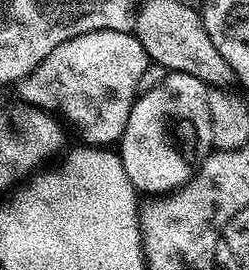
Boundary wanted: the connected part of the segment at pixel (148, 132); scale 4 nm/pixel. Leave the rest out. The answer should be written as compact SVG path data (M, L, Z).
M172 71L167 74L165 81L161 81L161 85L157 85L157 89L149 89L149 93L136 98L123 130L123 138L117 144L117 154L121 157L125 173L129 173L129 181L133 181L136 192L147 197L158 197L185 186L195 176L196 167L212 150L207 89L208 84L197 77Z

